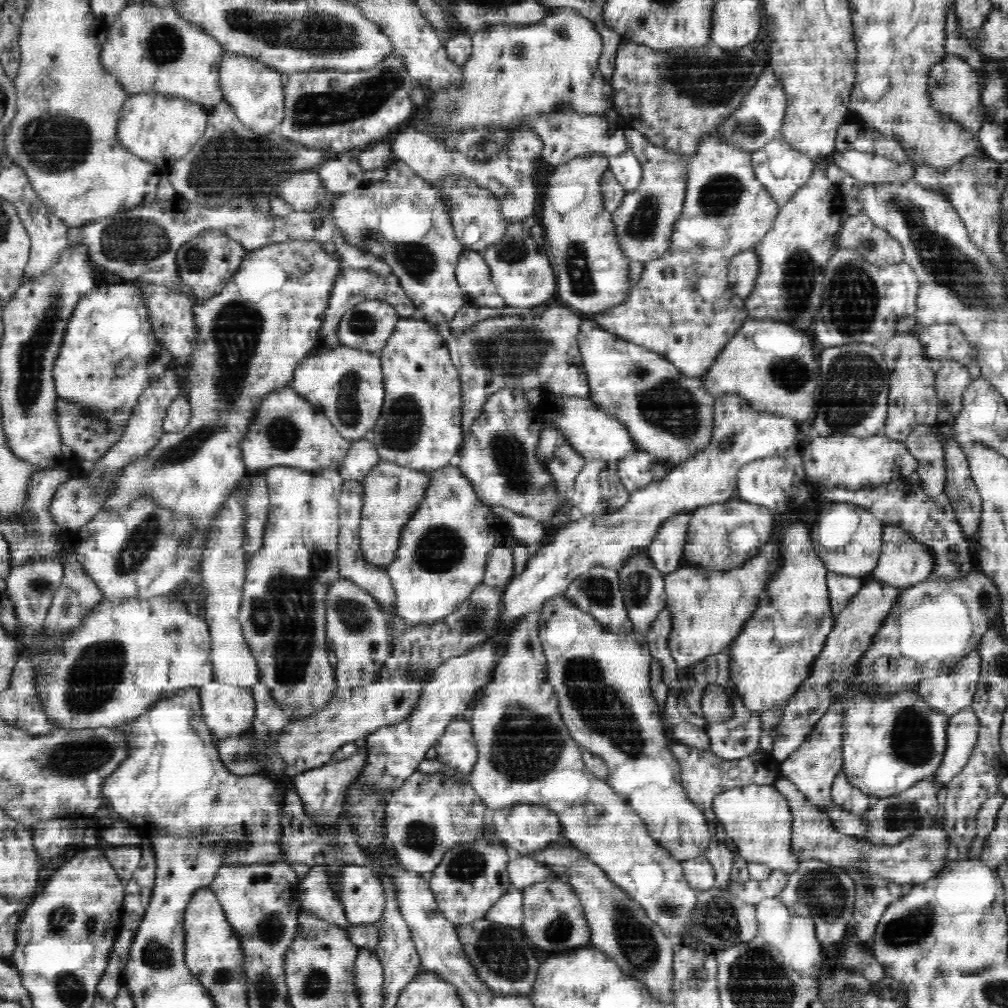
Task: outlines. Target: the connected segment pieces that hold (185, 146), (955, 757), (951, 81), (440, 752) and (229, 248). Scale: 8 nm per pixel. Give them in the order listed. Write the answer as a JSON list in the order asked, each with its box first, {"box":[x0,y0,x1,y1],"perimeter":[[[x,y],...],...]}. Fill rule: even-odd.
[{"box":[117,91,209,171],"perimeter":[[[145,91],[130,95],[122,106],[117,128],[119,143],[132,154],[167,171],[179,158],[186,156],[204,136],[209,112],[199,103],[186,98]]]},{"box":[932,707,979,790],"perimeter":[[[971,707],[959,710],[951,717],[943,761],[932,776],[933,782],[938,782],[944,790],[950,780],[966,766],[976,746],[979,728],[979,719]]]},{"box":[932,54,983,141],"perimeter":[[[955,54],[944,56],[944,62],[932,70],[932,98],[936,98],[936,110],[944,110],[944,114],[952,114],[956,122],[965,128],[972,130],[976,139],[980,141],[980,129],[983,126],[983,112],[981,110],[981,94],[983,86],[980,84],[978,73],[967,63],[967,61]]]},{"box":[434,717,477,776],"perimeter":[[[460,717],[454,719],[434,745],[436,759],[447,764],[459,774],[470,776],[477,760],[477,746],[473,740],[471,723]]]},{"box":[176,230,247,300],"perimeter":[[[206,230],[204,235],[186,242],[177,253],[176,268],[180,285],[192,289],[192,295],[198,300],[212,298],[212,295],[220,294],[220,290],[236,274],[247,252],[240,243],[228,238],[226,233],[222,233],[222,230]]]}]

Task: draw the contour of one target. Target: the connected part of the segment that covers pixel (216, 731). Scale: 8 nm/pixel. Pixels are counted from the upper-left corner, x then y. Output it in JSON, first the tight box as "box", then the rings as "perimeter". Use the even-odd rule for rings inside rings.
{"box":[200,679,256,738],"perimeter":[[[212,679],[200,687],[200,700],[204,723],[213,738],[251,731],[256,712],[252,689]]]}

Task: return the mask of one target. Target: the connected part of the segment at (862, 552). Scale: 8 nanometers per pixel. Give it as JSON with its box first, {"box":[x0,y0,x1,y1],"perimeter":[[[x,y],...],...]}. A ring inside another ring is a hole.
{"box":[812,504,884,577],"perimeter":[[[848,504],[848,508],[858,508],[860,524],[858,532],[850,538],[850,542],[836,550],[826,550],[812,538],[816,554],[823,559],[830,572],[844,576],[865,577],[878,564],[883,544],[884,525],[870,510],[856,504]]]}

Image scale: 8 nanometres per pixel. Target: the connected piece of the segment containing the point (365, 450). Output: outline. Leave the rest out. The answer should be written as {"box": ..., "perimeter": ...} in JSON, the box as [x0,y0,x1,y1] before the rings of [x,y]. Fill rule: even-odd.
{"box":[338,437,381,481],"perimeter":[[[371,437],[352,441],[350,447],[350,451],[338,466],[339,473],[345,481],[362,481],[381,460],[380,456]]]}

